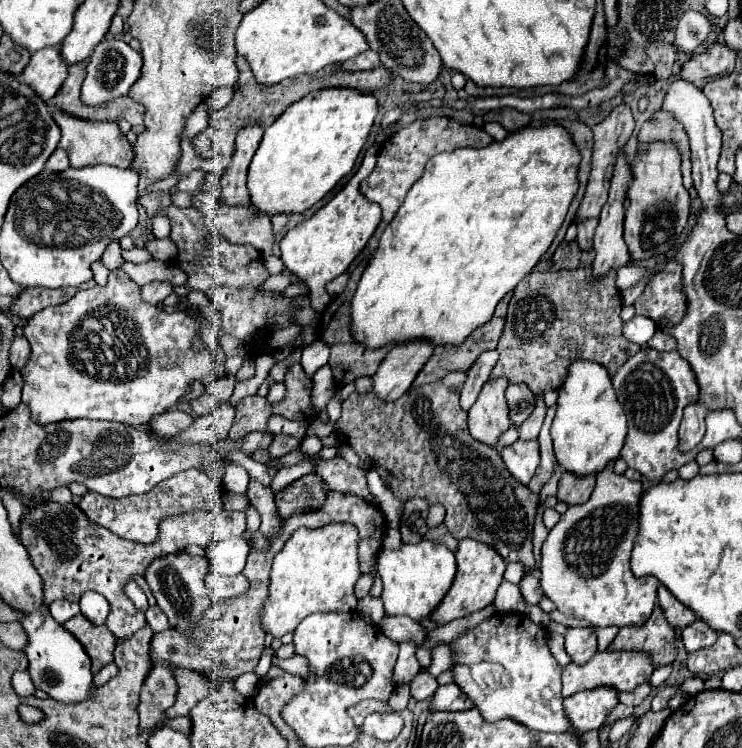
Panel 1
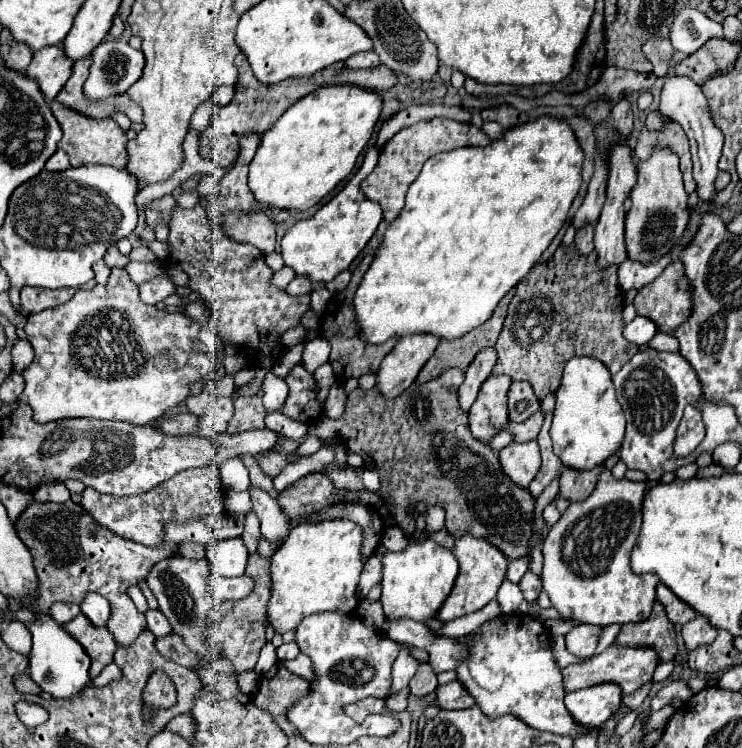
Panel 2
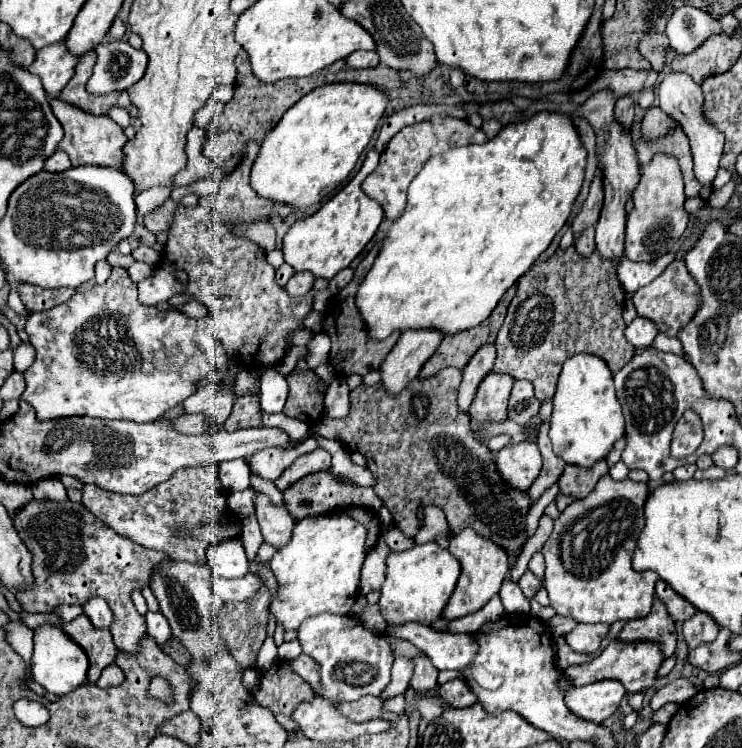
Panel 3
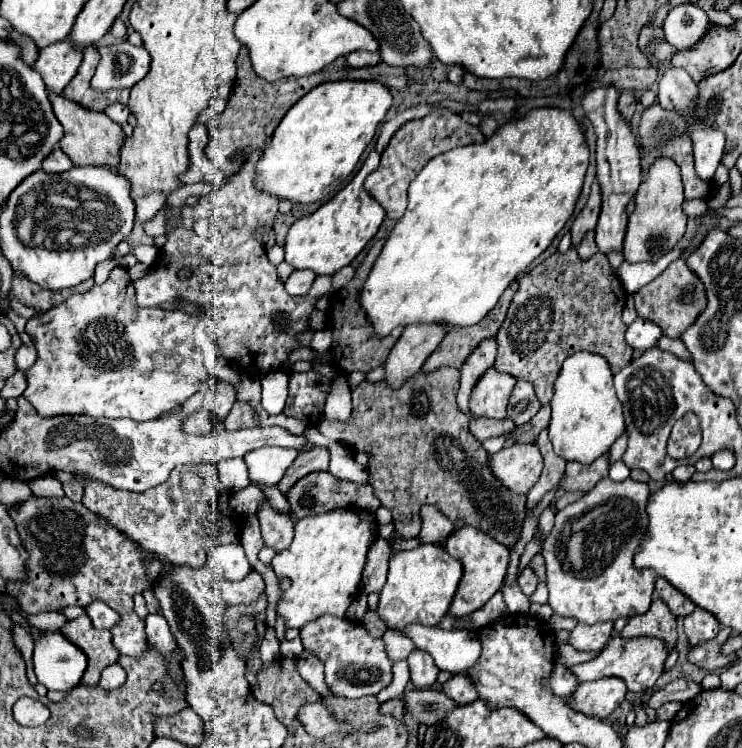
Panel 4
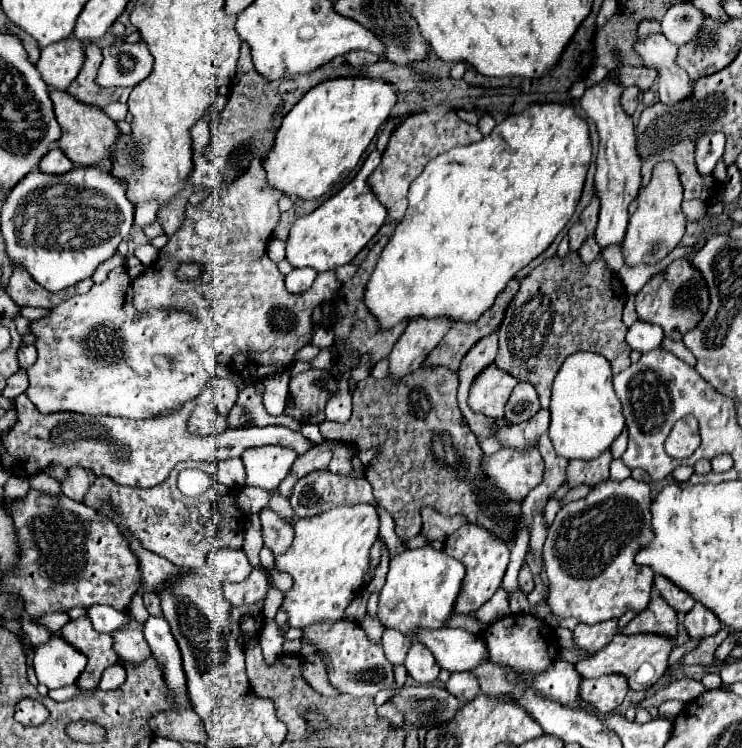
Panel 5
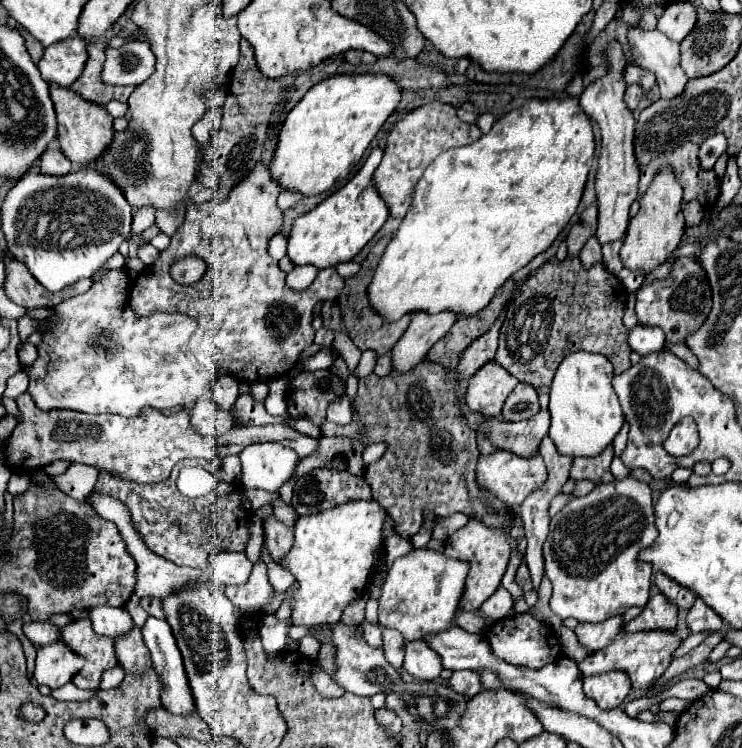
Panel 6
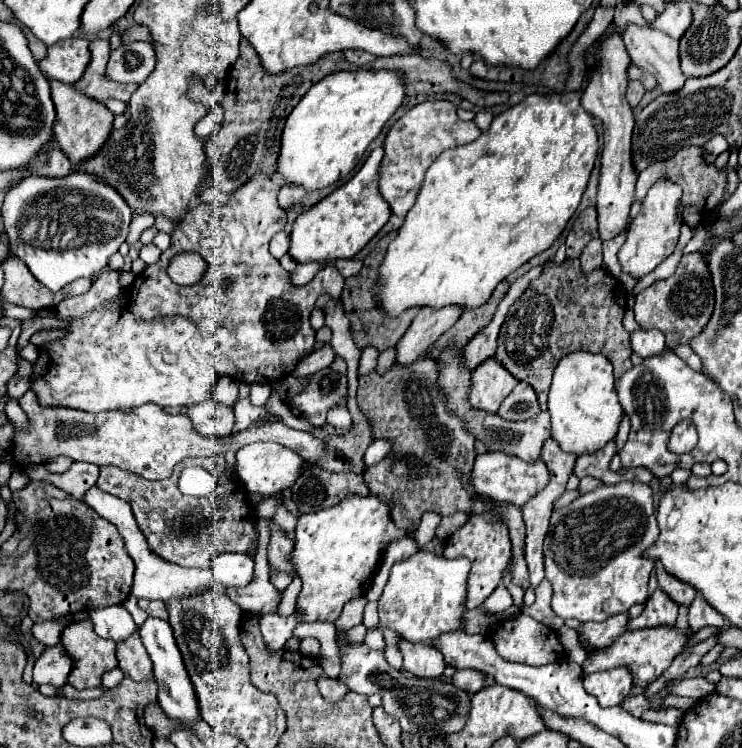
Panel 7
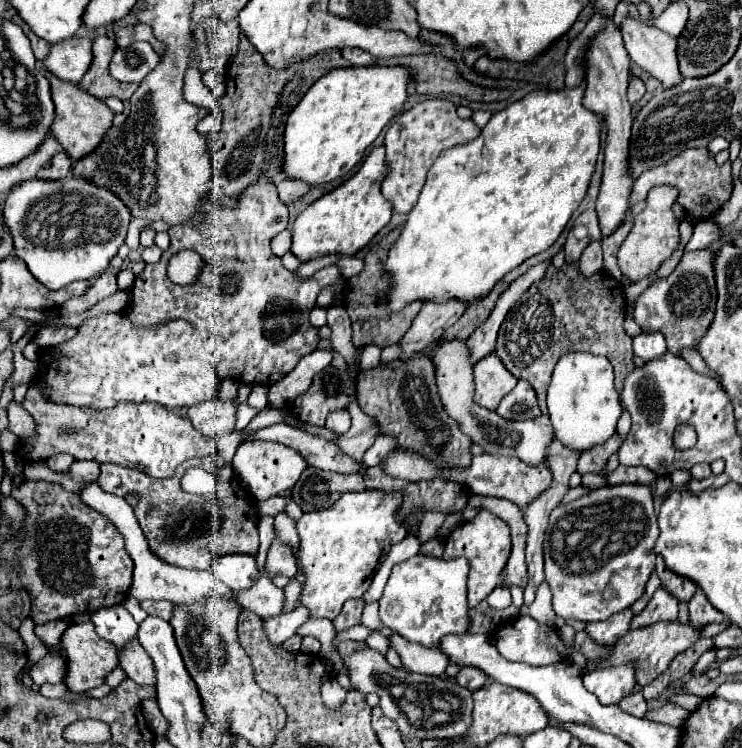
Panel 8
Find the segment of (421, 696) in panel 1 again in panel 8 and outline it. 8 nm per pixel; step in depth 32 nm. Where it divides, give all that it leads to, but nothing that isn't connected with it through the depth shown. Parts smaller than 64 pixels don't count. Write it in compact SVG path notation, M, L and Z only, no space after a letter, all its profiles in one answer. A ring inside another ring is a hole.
M396 632L390 634L390 646L398 652L402 664L410 672L420 672L426 676L442 676L446 666L450 664L448 656L440 652L440 648L424 648L420 644L412 644Z

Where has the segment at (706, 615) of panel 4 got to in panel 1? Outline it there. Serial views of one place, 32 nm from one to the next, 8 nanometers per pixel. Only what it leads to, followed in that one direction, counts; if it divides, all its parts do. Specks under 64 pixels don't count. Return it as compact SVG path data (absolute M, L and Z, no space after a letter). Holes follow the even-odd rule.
M694 620L692 624L688 624L684 630L682 630L682 640L684 640L684 646L688 652L694 652L694 650L700 650L700 648L708 648L714 644L716 640L716 632L702 620Z

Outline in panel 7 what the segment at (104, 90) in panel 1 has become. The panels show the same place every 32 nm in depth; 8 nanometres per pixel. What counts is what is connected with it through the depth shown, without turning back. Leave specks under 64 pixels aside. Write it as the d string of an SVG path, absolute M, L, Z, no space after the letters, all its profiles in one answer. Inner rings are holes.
M132 42L112 50L106 74L122 84L142 84L156 66L156 52L150 42Z

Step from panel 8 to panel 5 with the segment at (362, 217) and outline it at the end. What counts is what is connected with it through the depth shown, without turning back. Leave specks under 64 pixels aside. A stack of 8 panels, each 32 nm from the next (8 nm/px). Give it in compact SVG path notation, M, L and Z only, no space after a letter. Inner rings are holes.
M372 150L358 174L340 192L328 198L314 212L296 218L286 240L286 258L294 268L312 266L316 272L334 270L346 262L352 262L352 258L380 230L388 212L386 206L376 198L376 194L372 194L372 186L368 184L368 178L378 168L380 158L382 154L378 150Z

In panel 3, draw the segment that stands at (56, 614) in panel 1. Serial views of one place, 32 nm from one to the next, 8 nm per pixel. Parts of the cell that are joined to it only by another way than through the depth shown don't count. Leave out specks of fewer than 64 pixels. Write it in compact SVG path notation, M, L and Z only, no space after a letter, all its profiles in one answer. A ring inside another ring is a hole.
M60 606L60 608L56 608L54 612L56 612L64 622L70 622L70 620L74 620L76 616L84 614L82 606Z

